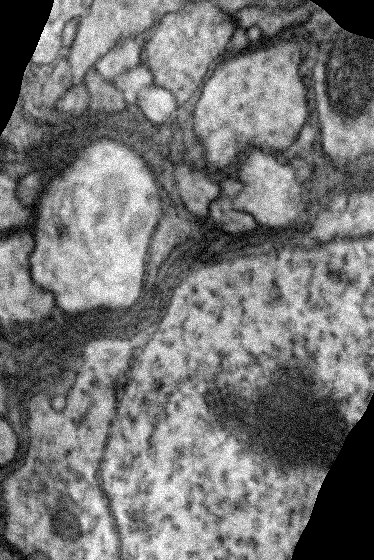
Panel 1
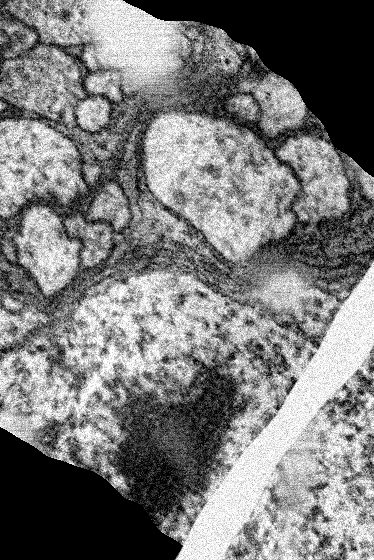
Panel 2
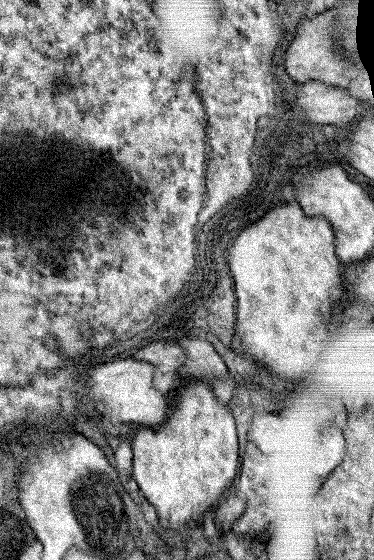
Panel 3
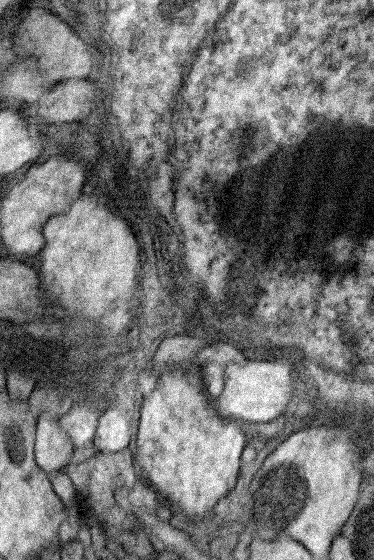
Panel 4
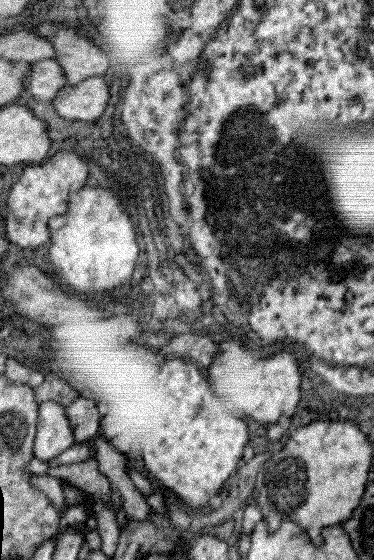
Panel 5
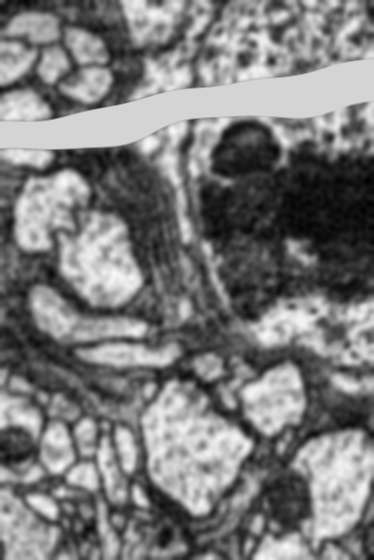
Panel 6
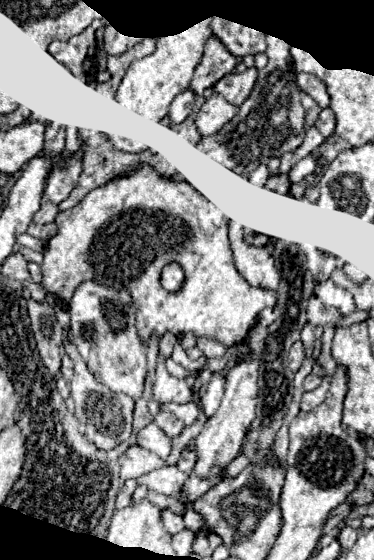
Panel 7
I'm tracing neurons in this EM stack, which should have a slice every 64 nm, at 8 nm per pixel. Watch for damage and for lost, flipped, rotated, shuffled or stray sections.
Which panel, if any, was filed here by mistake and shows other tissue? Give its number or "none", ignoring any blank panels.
7

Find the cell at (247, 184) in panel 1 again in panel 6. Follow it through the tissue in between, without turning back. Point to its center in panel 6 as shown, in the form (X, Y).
(278, 398)

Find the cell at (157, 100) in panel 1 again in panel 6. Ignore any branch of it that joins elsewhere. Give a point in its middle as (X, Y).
(123, 440)

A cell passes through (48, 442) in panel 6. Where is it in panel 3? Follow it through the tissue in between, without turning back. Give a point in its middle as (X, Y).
(320, 458)

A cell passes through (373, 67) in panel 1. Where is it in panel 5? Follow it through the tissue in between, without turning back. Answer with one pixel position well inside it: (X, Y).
(319, 480)

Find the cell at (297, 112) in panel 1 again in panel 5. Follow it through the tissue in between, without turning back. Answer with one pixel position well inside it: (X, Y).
(190, 441)

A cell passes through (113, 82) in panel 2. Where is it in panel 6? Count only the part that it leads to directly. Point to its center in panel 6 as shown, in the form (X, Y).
(84, 432)

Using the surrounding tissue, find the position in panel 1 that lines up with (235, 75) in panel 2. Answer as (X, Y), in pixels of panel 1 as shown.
(22, 155)

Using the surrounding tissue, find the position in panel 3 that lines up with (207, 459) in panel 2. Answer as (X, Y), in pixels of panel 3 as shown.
(50, 145)

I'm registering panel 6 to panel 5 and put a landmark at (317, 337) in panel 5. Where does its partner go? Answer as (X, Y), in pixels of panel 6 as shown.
(318, 345)

